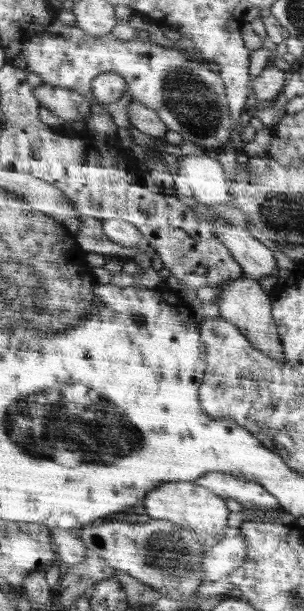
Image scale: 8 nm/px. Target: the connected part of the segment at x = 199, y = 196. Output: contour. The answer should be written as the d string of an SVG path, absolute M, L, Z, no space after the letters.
M183 155L179 157L177 170L174 170L175 190L180 196L192 197L199 204L214 206L217 204L228 205L232 199L231 187L228 185L228 177L225 175L223 165L219 159L213 159L209 155Z

